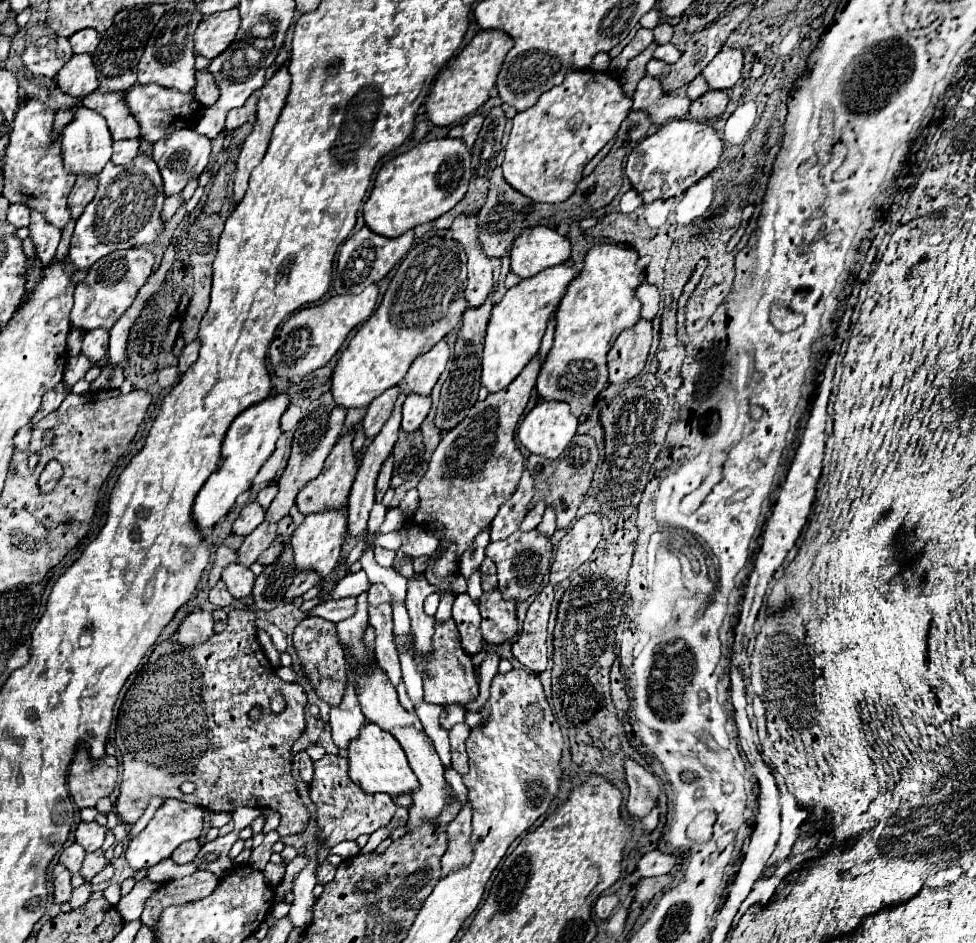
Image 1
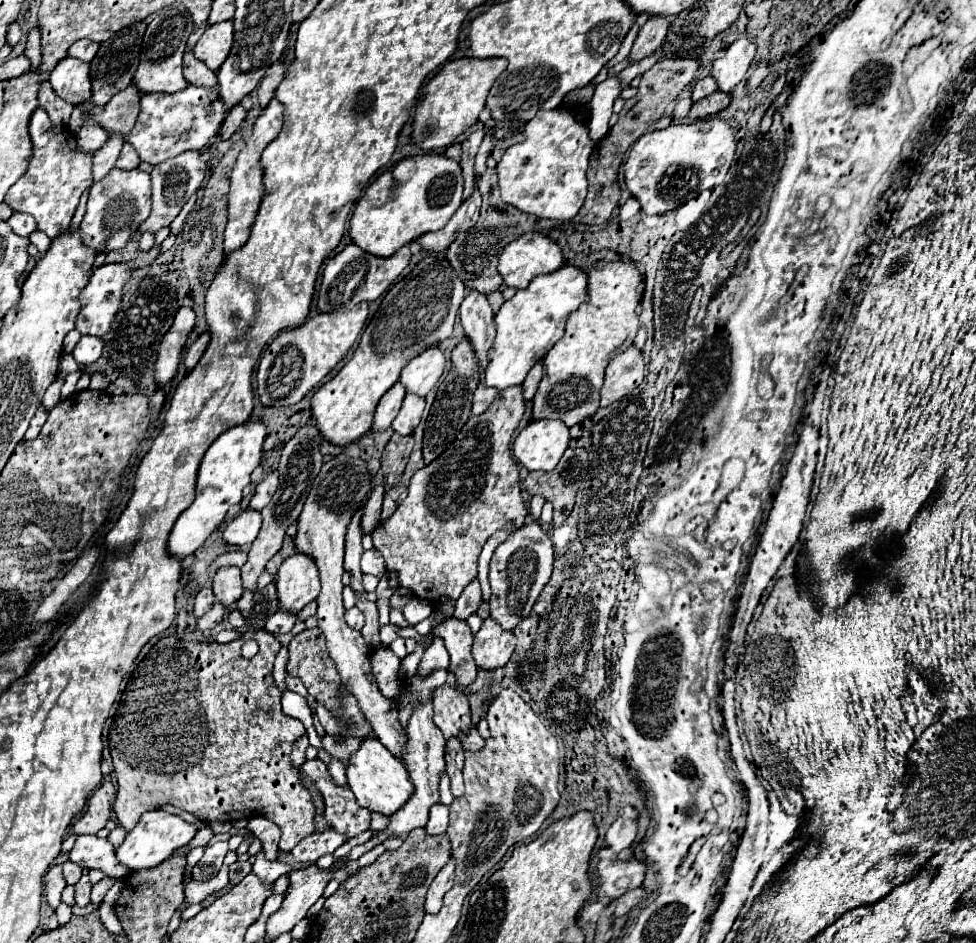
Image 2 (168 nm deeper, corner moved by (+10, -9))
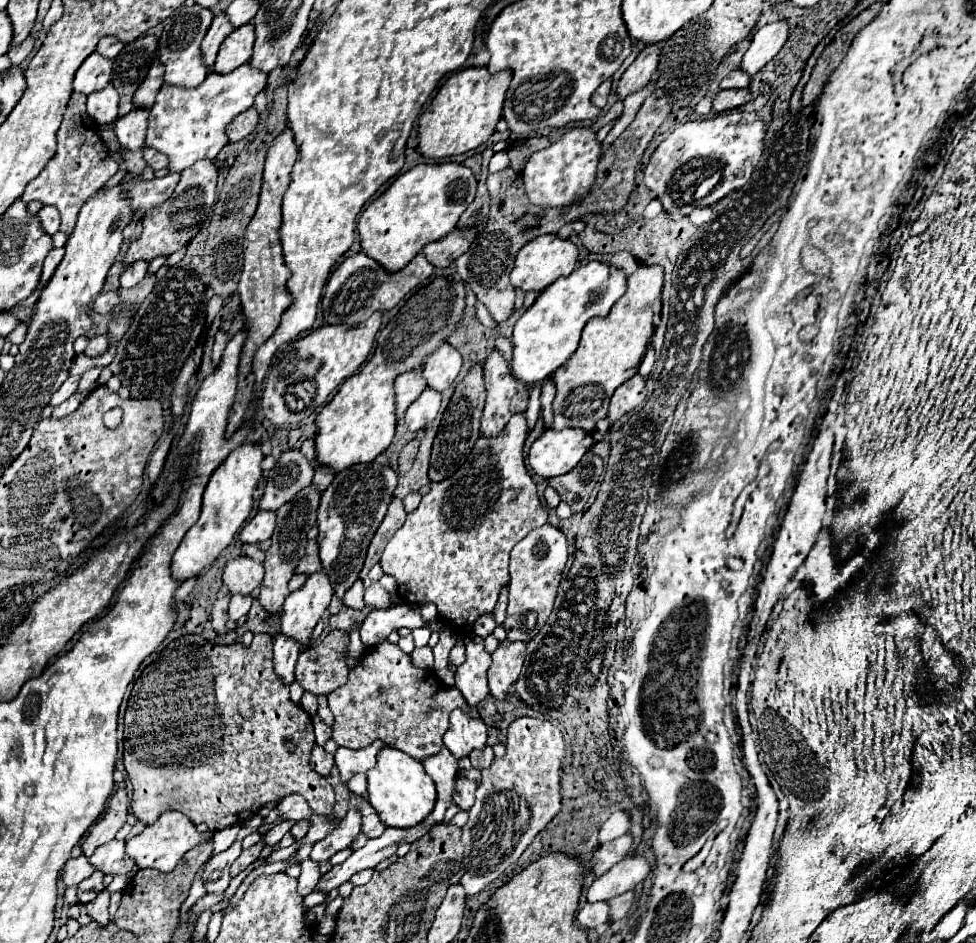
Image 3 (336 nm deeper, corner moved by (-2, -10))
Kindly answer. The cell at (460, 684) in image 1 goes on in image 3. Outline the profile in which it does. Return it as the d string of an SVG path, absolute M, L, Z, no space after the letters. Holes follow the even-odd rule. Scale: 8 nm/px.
M454 710L450 714L450 726L444 734L444 744L458 760L468 756L472 750L484 750L486 724L466 716L462 710Z

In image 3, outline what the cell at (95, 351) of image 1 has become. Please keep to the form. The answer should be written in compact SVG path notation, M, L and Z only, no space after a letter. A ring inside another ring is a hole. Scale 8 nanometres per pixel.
M94 336L94 338L90 338L84 354L86 356L100 356L106 350L108 350L108 338L106 336Z

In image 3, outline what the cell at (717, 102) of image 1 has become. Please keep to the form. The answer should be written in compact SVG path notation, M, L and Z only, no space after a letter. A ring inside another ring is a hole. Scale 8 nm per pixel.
M742 88L742 90L720 90L716 94L716 98L714 98L712 110L718 112L718 114L720 112L728 112L728 110L744 106L750 100L752 100L752 96L750 96L750 92L746 88Z

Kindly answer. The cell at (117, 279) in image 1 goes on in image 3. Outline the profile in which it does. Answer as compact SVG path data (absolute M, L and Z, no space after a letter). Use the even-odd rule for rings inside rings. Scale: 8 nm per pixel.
M102 292L100 296L94 298L94 302L92 302L90 308L96 314L110 314L118 306L118 302L120 302L120 296L116 292Z

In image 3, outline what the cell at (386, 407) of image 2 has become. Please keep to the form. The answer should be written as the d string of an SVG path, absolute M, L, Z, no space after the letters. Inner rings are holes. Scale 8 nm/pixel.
M424 364L420 368L414 368L410 372L404 372L396 378L396 406L398 406L398 420L404 418L406 408L420 396L420 392L426 386L426 380L422 378Z

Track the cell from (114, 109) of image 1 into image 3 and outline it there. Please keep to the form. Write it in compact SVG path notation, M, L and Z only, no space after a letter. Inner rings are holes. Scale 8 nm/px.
M156 56L156 60L154 60L154 64L152 64L148 76L146 76L146 80L142 82L142 86L134 94L134 106L142 106L146 110L150 110L154 106L154 98L156 98L160 86L164 84L162 76L164 76L164 66L160 64L160 60Z

